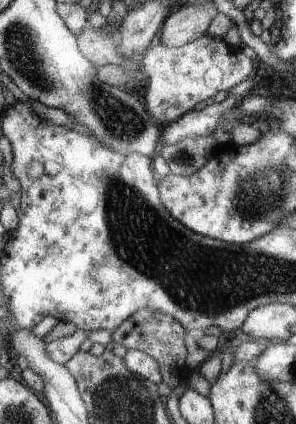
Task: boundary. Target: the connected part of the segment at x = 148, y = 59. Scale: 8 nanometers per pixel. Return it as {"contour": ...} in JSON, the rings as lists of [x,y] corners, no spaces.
{"contour":[[[207,35],[183,47],[167,47],[159,43],[139,60],[147,77],[147,109],[157,119],[157,123],[171,124],[193,112],[197,103],[206,102],[210,98],[219,99],[223,93],[249,79],[259,62],[247,57],[241,48]]]}

